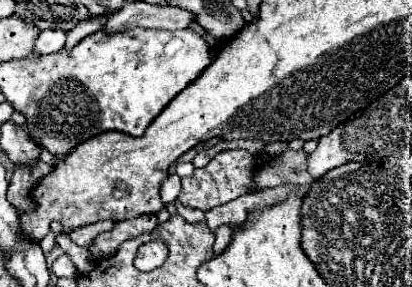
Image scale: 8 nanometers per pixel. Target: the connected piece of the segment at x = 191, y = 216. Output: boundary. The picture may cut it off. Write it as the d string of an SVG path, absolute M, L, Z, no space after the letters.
M183 205L177 208L177 213L184 217L184 219L189 223L195 223L206 220L203 211L200 211L199 209L190 209L188 207L184 207Z

